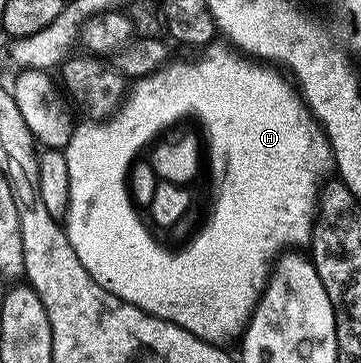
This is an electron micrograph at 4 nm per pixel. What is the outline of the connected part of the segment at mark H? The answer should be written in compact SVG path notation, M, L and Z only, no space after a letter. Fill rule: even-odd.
M217 41L206 46L198 54L202 55L190 63L166 62L155 73L136 80L128 88L121 106L108 119L78 122L69 144L63 149L67 157L67 173L71 177L69 209L63 226L71 241L71 249L75 249L75 257L83 261L83 269L87 269L107 293L115 293L115 297L124 303L171 321L187 329L187 333L195 333L195 337L218 345L229 345L232 339L234 342L244 335L266 289L271 268L285 251L284 247L301 249L304 243L306 246L312 240L313 221L326 182L325 174L335 167L329 138L300 90L273 68L276 66L264 67L264 62L234 50ZM187 111L199 113L211 125L215 163L221 163L221 155L225 155L229 169L215 207L215 217L189 251L177 255L175 261L151 241L151 233L155 231L153 215L129 189L123 187L123 171L137 145L141 145L155 129Z

